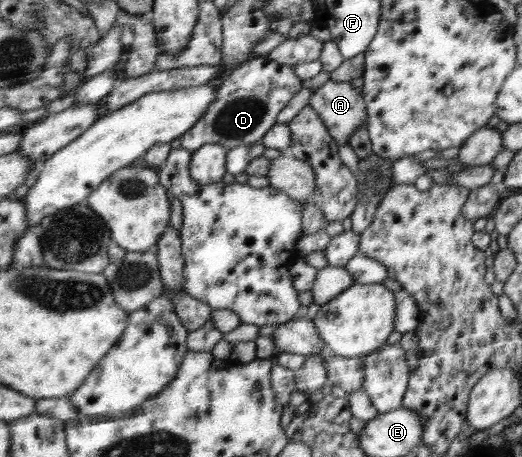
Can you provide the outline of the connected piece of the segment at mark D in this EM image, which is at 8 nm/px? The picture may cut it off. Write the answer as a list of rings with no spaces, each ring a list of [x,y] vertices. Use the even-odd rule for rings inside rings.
[[[268,55],[252,57],[248,62],[242,62],[236,67],[229,68],[220,77],[220,86],[218,87],[220,97],[216,102],[210,103],[204,117],[192,129],[186,131],[185,135],[181,136],[181,147],[193,152],[200,150],[207,143],[220,143],[228,149],[234,149],[241,145],[250,145],[260,141],[274,125],[277,125],[278,111],[285,109],[286,105],[300,93],[302,89],[300,78],[301,76],[296,77],[292,73],[292,66],[271,60]]]

